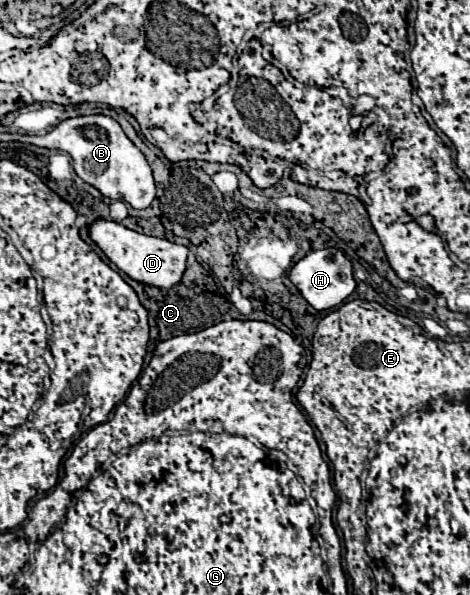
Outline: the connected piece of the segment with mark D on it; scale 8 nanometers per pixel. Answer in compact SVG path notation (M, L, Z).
M95 218L89 224L89 236L91 240L103 250L103 254L119 268L123 270L129 278L135 282L155 286L159 290L169 290L175 284L181 282L181 276L185 272L185 260L187 260L187 248L179 246L175 242L169 242L165 238L153 238L139 234L135 230L125 228L119 222L105 220L105 218Z

